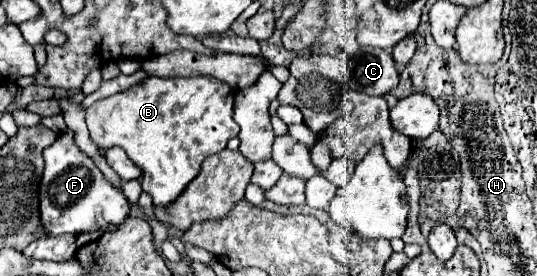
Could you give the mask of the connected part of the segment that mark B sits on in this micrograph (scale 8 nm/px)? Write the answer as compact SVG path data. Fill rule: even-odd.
M148 76L144 82L130 86L124 92L114 96L96 100L90 108L86 108L86 124L90 130L90 138L102 150L112 146L120 146L126 150L128 158L134 160L136 166L142 168L142 190L152 196L154 206L168 208L188 186L190 180L200 172L202 162L226 148L228 140L238 134L238 124L232 118L234 106L234 90L210 76L196 78L156 78Z

